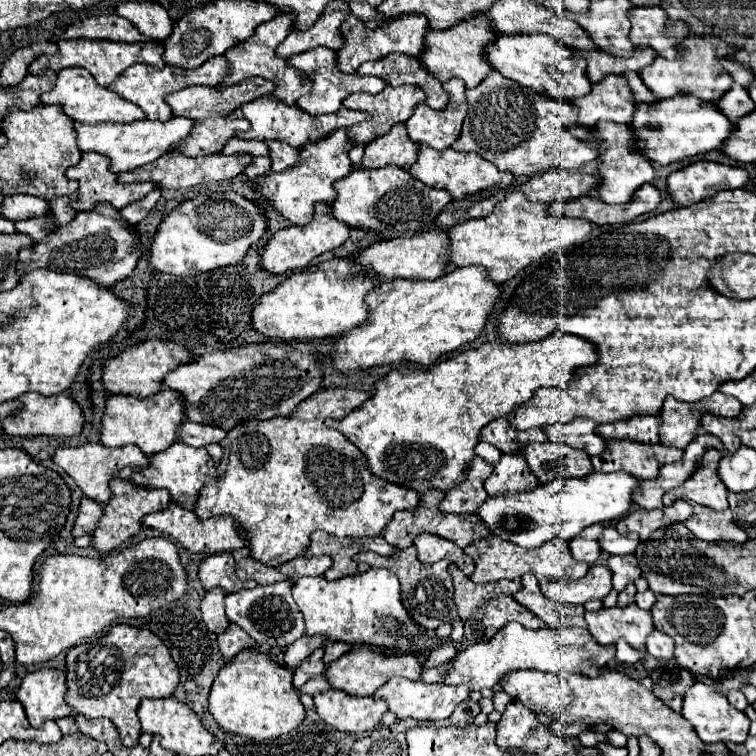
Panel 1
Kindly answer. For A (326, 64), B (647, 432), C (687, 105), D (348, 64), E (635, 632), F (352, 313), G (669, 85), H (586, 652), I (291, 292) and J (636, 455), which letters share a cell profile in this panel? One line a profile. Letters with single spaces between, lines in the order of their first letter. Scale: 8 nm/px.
A
B
C
D
E
F I
G
H
J

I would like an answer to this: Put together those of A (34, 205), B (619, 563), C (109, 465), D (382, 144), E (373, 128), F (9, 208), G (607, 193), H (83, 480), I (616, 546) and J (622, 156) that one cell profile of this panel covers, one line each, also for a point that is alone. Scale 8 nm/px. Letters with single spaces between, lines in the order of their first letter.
A F
B
C H
D
E
G J
I

